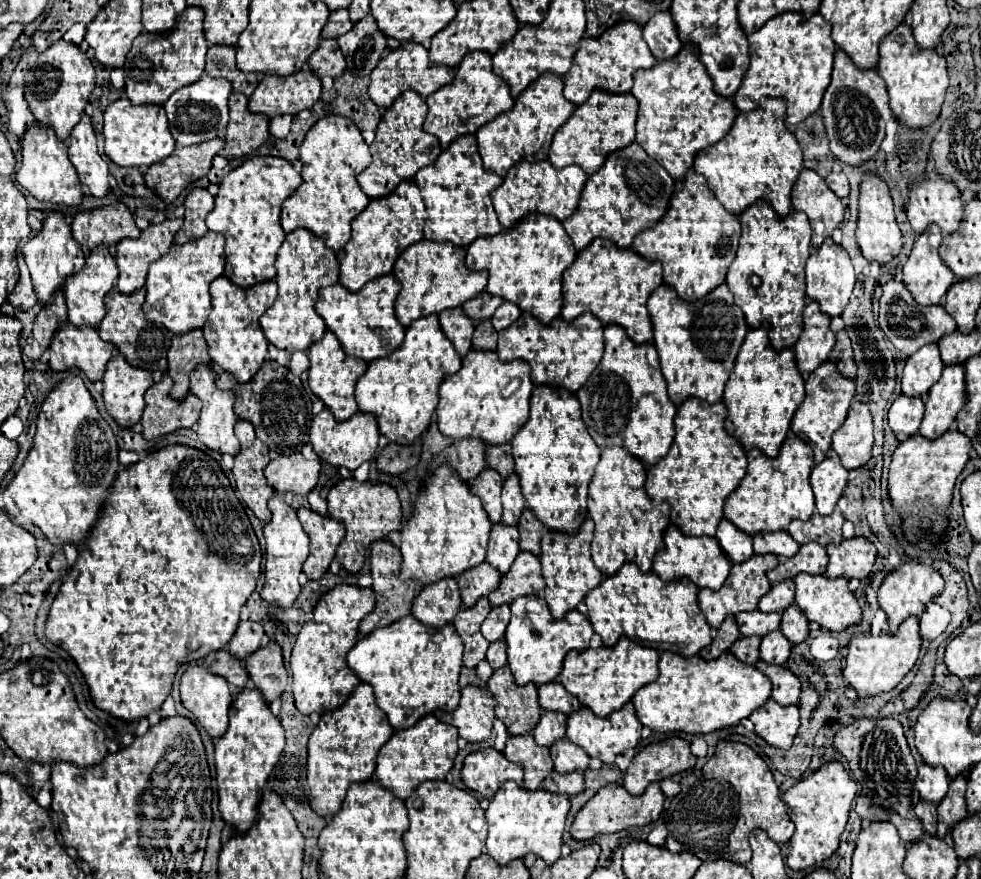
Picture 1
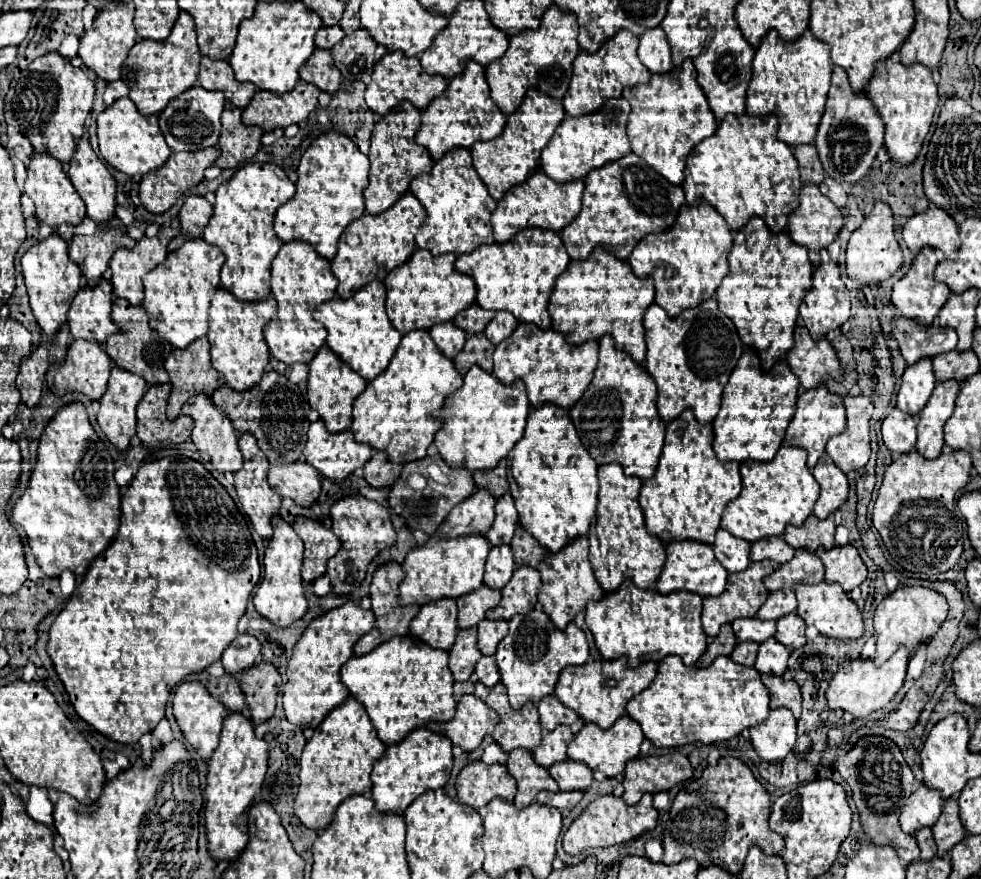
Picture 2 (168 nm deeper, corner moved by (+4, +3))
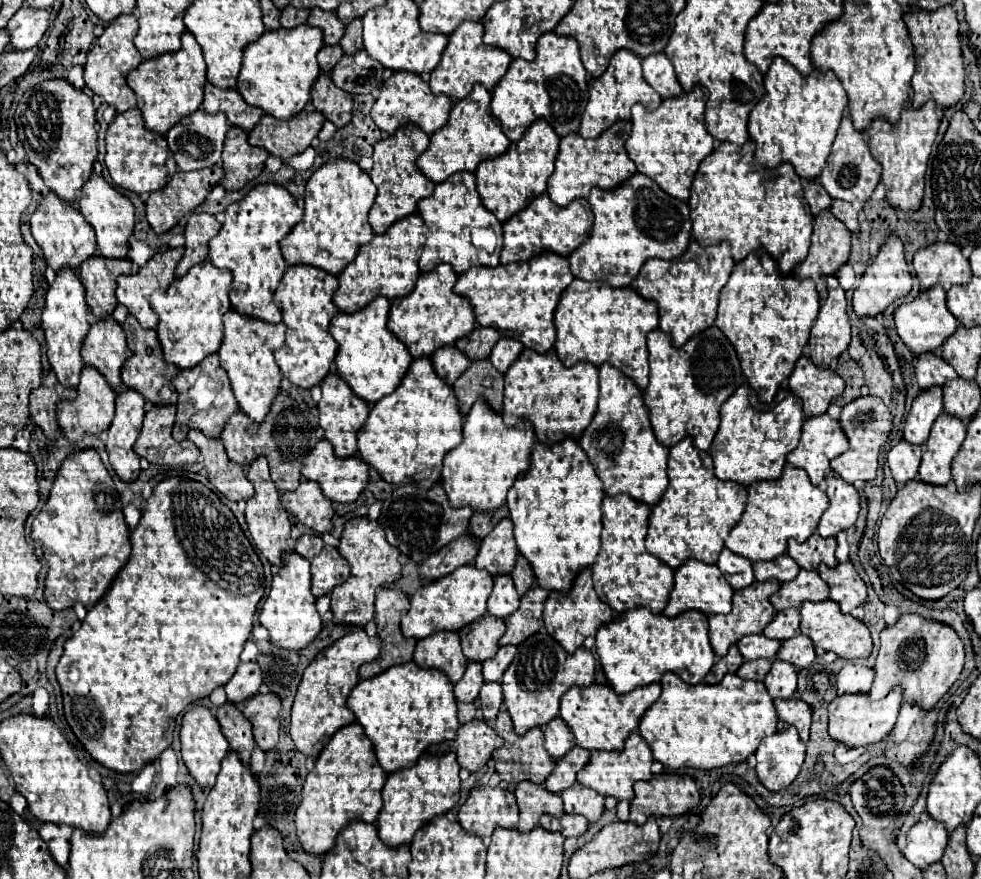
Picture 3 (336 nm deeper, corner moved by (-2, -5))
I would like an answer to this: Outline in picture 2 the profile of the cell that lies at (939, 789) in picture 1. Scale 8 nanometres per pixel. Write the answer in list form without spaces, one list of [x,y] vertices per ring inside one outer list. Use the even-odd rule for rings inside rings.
[[[919,785],[917,791],[907,799],[903,811],[901,811],[901,827],[905,833],[913,835],[923,825],[935,825],[935,821],[941,815],[943,799],[939,799],[937,791],[931,791],[931,787]]]

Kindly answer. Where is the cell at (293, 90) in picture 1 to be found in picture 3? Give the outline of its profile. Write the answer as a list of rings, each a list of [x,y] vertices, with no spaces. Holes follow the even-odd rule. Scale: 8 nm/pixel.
[[[301,111],[289,121],[279,121],[271,115],[263,115],[253,131],[249,131],[249,143],[253,147],[265,147],[269,155],[285,161],[291,155],[303,153],[317,137],[325,123],[319,111]]]

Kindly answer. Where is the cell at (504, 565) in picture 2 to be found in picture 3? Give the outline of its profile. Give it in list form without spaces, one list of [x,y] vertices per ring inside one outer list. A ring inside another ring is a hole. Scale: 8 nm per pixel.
[[[497,577],[493,585],[493,593],[489,597],[487,615],[497,619],[507,619],[519,607],[519,595],[513,587],[511,577]]]

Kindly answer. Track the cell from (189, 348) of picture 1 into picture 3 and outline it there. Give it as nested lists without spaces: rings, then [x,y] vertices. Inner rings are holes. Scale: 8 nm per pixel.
[[[209,355],[197,367],[179,371],[179,375],[173,379],[173,387],[179,393],[177,421],[173,427],[173,437],[177,441],[185,441],[189,429],[199,429],[201,433],[205,433],[211,439],[221,439],[221,431],[225,429],[225,423],[229,423],[229,415],[237,413],[239,403],[233,397],[225,369],[219,365],[219,357]]]

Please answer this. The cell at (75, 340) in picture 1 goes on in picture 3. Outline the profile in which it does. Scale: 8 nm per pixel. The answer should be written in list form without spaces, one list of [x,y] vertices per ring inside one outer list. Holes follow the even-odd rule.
[[[85,367],[81,373],[81,383],[77,387],[77,399],[75,401],[61,401],[59,409],[57,409],[57,419],[59,419],[59,427],[63,431],[63,435],[75,445],[79,441],[83,441],[83,437],[87,433],[91,435],[101,435],[113,421],[113,413],[115,413],[115,393],[113,389],[109,389],[109,383],[105,381],[103,375],[99,375],[97,369],[93,367]]]

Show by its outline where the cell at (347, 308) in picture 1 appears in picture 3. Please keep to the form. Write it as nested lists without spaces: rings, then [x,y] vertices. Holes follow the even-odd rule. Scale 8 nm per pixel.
[[[377,297],[373,303],[369,303],[365,309],[353,315],[337,313],[331,319],[329,327],[333,339],[339,343],[339,351],[335,357],[339,377],[345,379],[345,383],[353,389],[353,393],[369,405],[375,405],[381,397],[397,389],[397,385],[401,383],[413,361],[407,347],[399,343],[387,329],[387,313],[389,301],[385,297]]]

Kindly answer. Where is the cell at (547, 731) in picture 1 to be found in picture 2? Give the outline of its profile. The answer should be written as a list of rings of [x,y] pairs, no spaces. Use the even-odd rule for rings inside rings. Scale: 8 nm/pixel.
[[[559,725],[555,727],[555,731],[547,731],[539,747],[535,747],[533,751],[535,761],[543,767],[551,767],[555,761],[567,759],[567,743],[571,739],[573,739],[573,731],[569,729],[569,725]]]

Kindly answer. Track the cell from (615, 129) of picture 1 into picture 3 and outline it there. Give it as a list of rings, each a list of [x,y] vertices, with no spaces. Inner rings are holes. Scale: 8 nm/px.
[[[617,121],[597,139],[583,139],[581,135],[567,135],[559,143],[559,155],[555,159],[555,171],[547,181],[547,195],[559,207],[567,207],[571,201],[587,197],[593,187],[609,191],[619,187],[635,173],[635,165],[627,157],[625,141],[629,137],[631,123]]]

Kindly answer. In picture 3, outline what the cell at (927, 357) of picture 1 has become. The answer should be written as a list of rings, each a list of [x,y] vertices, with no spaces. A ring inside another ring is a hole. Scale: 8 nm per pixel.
[[[929,389],[921,393],[905,419],[905,441],[913,445],[923,445],[929,439],[929,431],[935,423],[935,419],[943,413],[943,399],[941,389]]]

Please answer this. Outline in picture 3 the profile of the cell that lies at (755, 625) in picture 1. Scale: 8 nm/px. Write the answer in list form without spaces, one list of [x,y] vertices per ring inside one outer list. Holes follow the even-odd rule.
[[[747,635],[737,643],[743,659],[753,661],[753,659],[775,659],[781,643],[775,639],[767,639],[765,635]]]

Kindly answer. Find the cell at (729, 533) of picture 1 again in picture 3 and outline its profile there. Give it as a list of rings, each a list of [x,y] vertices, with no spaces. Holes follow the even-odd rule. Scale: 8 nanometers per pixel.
[[[723,549],[723,551],[721,551],[719,561],[717,561],[717,567],[721,569],[723,577],[729,581],[729,585],[731,585],[735,591],[749,587],[749,585],[755,581],[751,561],[745,559],[745,557],[741,557],[741,555],[731,553],[729,549]]]

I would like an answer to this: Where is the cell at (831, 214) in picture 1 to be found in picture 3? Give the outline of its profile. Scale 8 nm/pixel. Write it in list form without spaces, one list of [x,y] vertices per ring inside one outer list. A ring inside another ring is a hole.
[[[821,211],[813,221],[813,237],[809,255],[793,271],[799,279],[817,275],[835,275],[847,263],[851,251],[851,231],[841,225],[829,211]]]

